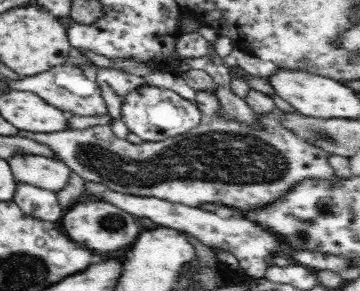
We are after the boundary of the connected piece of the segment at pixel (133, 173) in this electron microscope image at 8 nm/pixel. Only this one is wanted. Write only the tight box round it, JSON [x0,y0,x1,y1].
[17,89,335,210]

